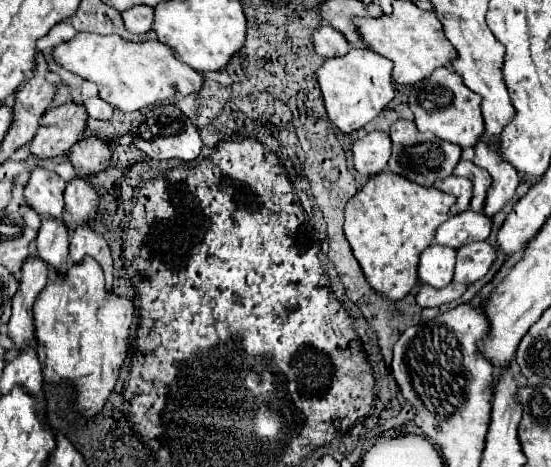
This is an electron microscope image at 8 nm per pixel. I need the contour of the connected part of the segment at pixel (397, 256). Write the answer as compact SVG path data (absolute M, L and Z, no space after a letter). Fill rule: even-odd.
M383 170L369 178L369 182L347 202L345 208L345 238L365 274L367 284L391 300L407 296L417 278L417 262L421 252L433 242L435 230L449 218L449 208L455 204L451 194L437 188L425 188L409 182L403 176Z

